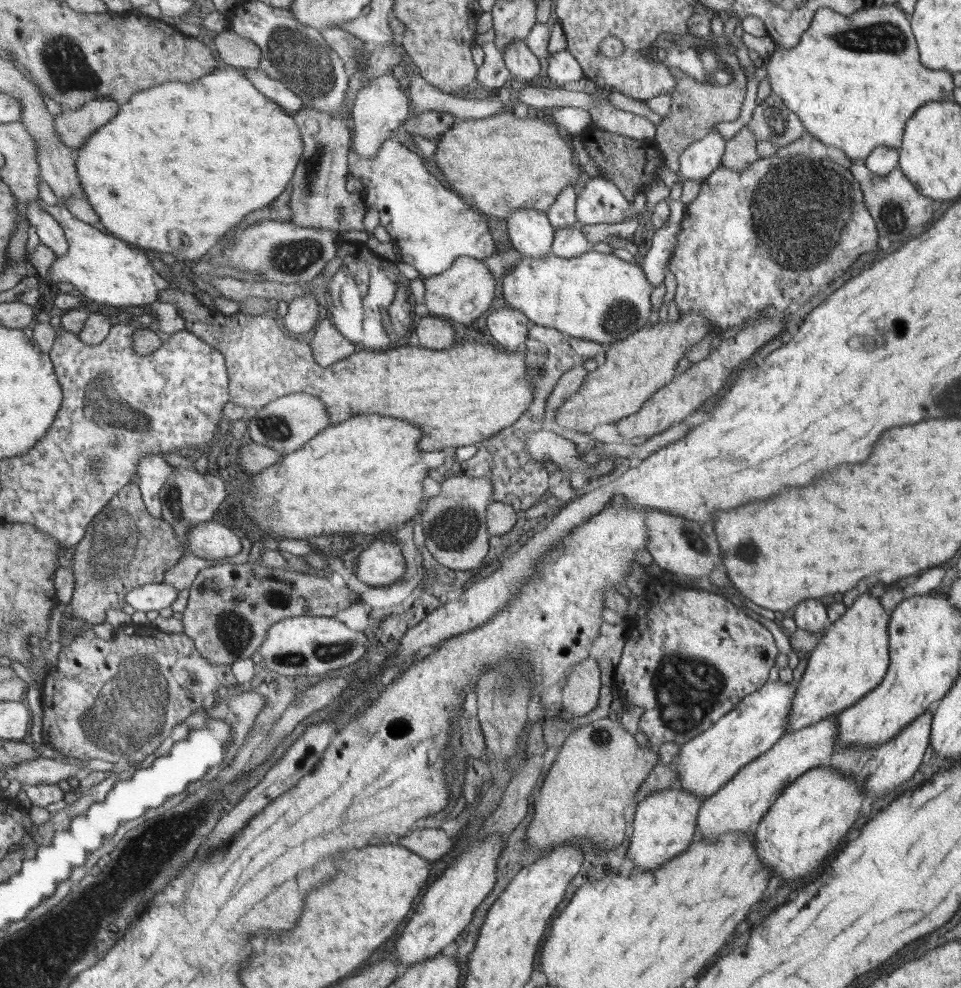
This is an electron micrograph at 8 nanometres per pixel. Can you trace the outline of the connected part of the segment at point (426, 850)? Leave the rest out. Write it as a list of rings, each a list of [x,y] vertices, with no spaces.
[[[417,827],[406,836],[398,839],[398,844],[425,857],[426,860],[436,861],[452,850],[452,839],[441,828],[425,829]]]

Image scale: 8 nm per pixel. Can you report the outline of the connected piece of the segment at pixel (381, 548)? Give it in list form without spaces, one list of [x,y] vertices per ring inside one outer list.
[[[376,540],[356,560],[356,576],[372,587],[392,585],[407,571],[401,546],[394,542]]]

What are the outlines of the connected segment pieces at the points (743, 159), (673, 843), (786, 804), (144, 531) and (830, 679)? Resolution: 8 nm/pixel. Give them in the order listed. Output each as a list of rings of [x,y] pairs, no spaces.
[[[745,125],[732,139],[725,142],[721,164],[736,172],[744,172],[748,166],[760,159],[756,151],[757,138]]]
[[[664,789],[651,792],[648,798],[639,802],[634,810],[627,855],[635,870],[656,870],[663,864],[681,855],[697,836],[697,816],[704,798],[685,789]]]
[[[817,766],[789,784],[752,833],[756,851],[773,872],[771,880],[784,885],[794,880],[796,882],[804,880],[804,876],[814,876],[824,864],[824,860],[838,848],[840,840],[848,834],[852,824],[859,818],[858,814],[864,799],[863,788],[851,776],[841,774],[833,767],[822,769]]]
[[[136,480],[122,488],[122,491],[118,491],[89,526],[85,538],[75,546],[71,567],[76,587],[70,605],[72,618],[82,618],[90,626],[105,622],[108,608],[124,608],[127,605],[126,595],[134,589],[162,583],[166,572],[174,568],[176,563],[180,562],[180,558],[187,555],[186,548],[182,548],[181,540],[178,540],[177,531],[169,522],[148,512]]]
[[[859,596],[846,612],[829,624],[814,650],[810,652],[807,665],[793,696],[789,712],[788,732],[798,731],[824,720],[827,716],[838,715],[849,706],[856,704],[865,694],[884,680],[889,667],[889,614],[879,600],[872,596]]]

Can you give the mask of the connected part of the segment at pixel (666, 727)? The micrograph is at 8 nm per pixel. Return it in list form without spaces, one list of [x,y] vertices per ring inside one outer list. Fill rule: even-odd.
[[[658,580],[654,586],[650,586],[650,594],[652,594],[652,600],[650,600],[652,606],[650,606],[648,614],[642,619],[631,620],[632,628],[627,630],[627,643],[624,645],[622,656],[616,665],[612,684],[621,693],[623,702],[644,708],[644,713],[640,715],[638,730],[646,734],[651,746],[659,746],[664,742],[674,742],[681,746],[694,737],[701,735],[704,731],[709,730],[724,715],[736,708],[745,696],[756,692],[767,681],[768,672],[774,668],[774,660],[777,660],[778,650],[774,646],[772,634],[760,622],[748,618],[748,614],[738,610],[738,607],[724,595],[711,594],[707,587],[678,590],[678,592],[676,592],[676,588],[672,588],[672,592],[668,592],[666,582]]]

